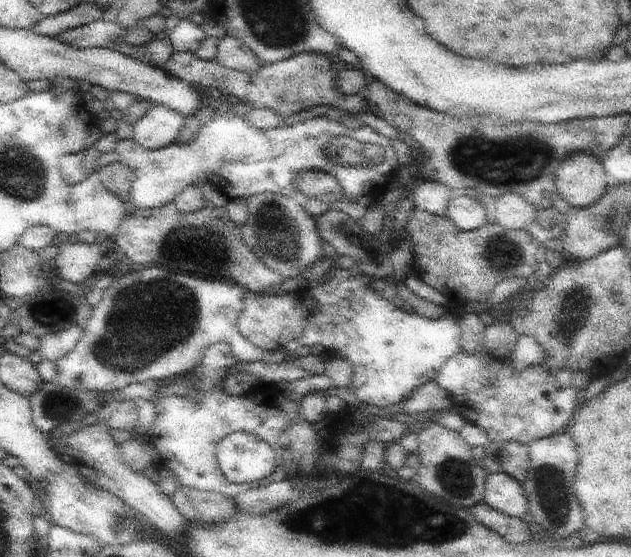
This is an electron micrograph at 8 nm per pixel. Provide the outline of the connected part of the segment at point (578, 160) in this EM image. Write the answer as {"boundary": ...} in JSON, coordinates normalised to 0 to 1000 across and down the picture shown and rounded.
{"boundary":[[[930,271],[903,276],[880,307],[883,350],[906,372],[945,364],[962,341],[962,311],[954,287]]]}

